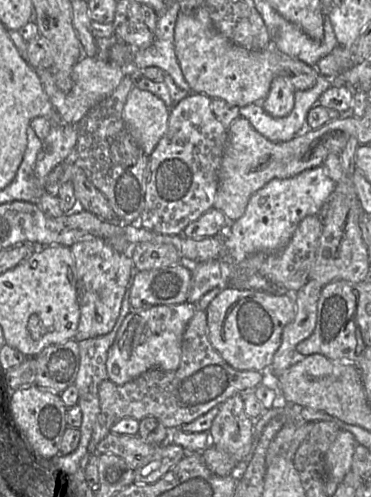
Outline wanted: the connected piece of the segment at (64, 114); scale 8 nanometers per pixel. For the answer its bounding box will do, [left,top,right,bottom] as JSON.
[36,57,127,123]

